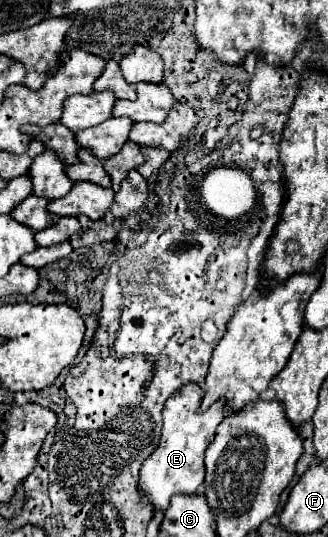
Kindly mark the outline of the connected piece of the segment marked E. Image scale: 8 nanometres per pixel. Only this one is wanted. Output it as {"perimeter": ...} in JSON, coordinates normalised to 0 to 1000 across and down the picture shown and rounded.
{"perimeter":[[[573,711],[500,752],[488,827],[427,875],[427,909],[445,916],[457,939],[470,939],[470,950],[500,953],[530,920],[598,920],[622,898],[622,842],[659,812],[659,793],[683,778],[683,745],[652,749],[628,767],[604,767],[616,734],[622,726],[610,715]]]}

